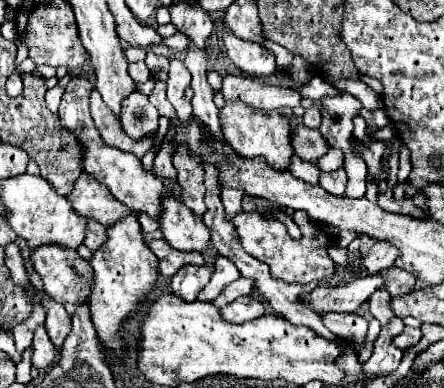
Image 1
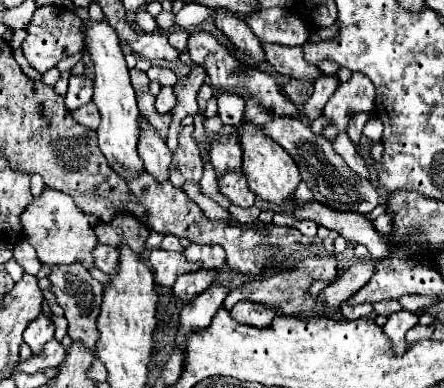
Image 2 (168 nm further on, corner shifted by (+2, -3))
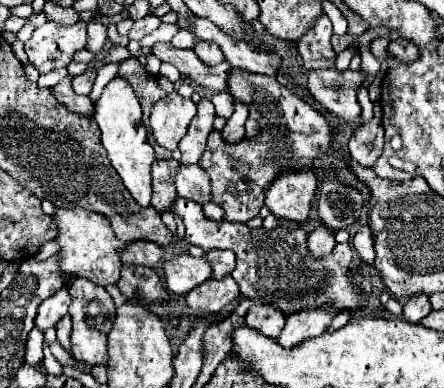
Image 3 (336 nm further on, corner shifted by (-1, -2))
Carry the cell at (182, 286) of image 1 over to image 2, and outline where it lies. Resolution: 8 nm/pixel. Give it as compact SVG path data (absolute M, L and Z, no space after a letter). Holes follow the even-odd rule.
M198 269L194 273L184 273L176 279L172 291L178 299L182 299L184 303L188 303L190 299L194 299L196 295L200 295L202 291L206 291L212 283L216 281L216 271L208 271L208 269Z

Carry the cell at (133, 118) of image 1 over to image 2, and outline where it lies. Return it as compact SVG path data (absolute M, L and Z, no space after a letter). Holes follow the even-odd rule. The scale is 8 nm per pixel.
M140 115L140 143L138 143L138 155L144 161L144 169L154 175L158 181L168 179L168 167L172 161L172 155L162 141L162 137L156 133L156 129L142 119Z

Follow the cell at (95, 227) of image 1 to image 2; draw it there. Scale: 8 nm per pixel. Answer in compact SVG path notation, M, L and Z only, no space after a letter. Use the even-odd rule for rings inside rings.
M98 243L98 247L92 251L92 255L96 259L96 267L102 269L106 275L112 275L112 271L118 265L118 249Z

